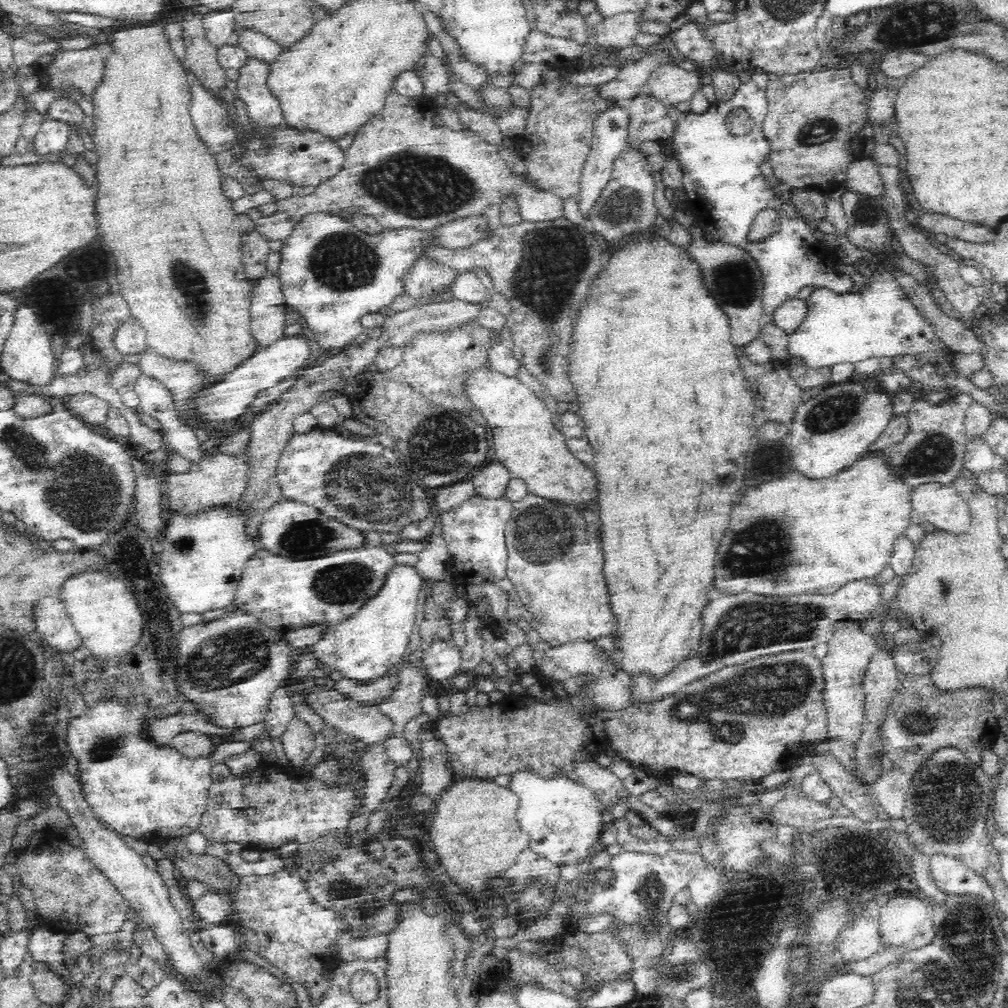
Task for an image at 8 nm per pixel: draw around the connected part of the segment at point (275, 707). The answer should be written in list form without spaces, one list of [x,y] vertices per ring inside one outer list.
[[[289,679],[274,689],[270,702],[270,714],[263,721],[266,732],[271,740],[280,738],[281,734],[286,730],[288,722],[293,719],[295,710],[293,709],[293,701],[289,699],[291,687]]]

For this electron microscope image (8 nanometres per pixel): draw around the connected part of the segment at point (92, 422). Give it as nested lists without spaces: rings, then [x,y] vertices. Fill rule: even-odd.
[[[76,393],[65,398],[65,405],[75,417],[94,428],[103,424],[111,404],[94,393]]]

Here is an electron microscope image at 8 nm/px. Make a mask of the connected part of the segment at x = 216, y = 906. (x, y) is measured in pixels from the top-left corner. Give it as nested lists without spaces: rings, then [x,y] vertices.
[[[209,889],[192,902],[195,920],[206,930],[210,924],[225,924],[233,916],[232,902],[225,893]]]

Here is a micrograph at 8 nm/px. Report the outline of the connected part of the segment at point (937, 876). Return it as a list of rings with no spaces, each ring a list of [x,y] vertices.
[[[932,855],[931,875],[946,895],[970,895],[993,902],[994,890],[985,875],[972,870],[964,861],[950,855]]]

